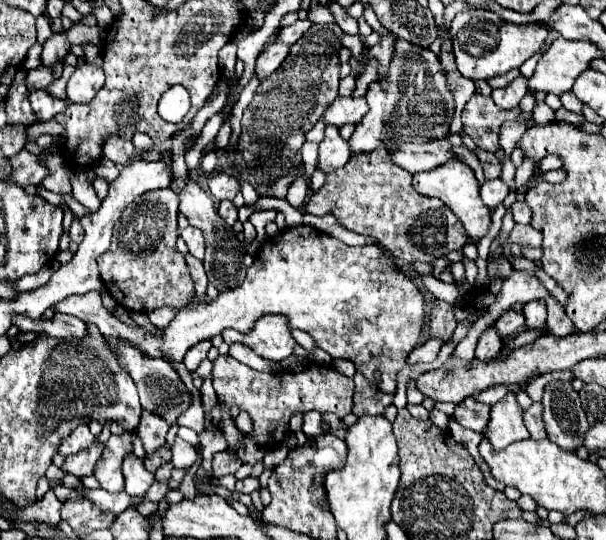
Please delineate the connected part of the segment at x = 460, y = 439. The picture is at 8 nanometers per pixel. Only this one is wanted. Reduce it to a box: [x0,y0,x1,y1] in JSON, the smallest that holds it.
[450,418,504,490]

